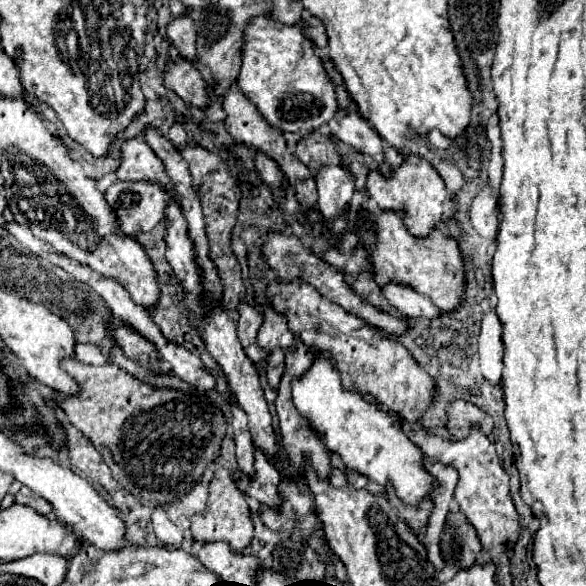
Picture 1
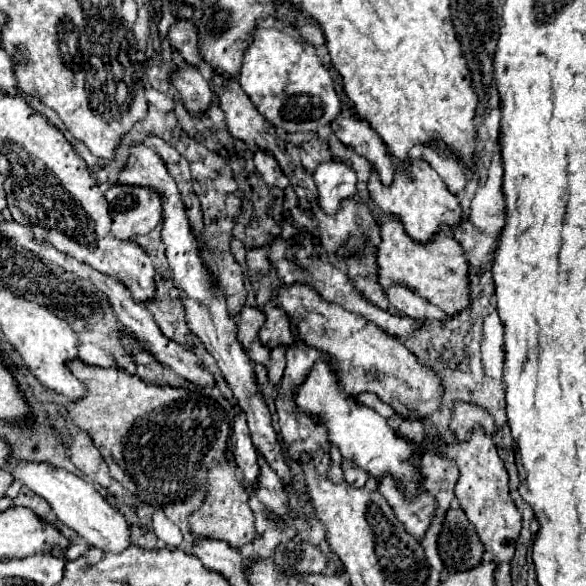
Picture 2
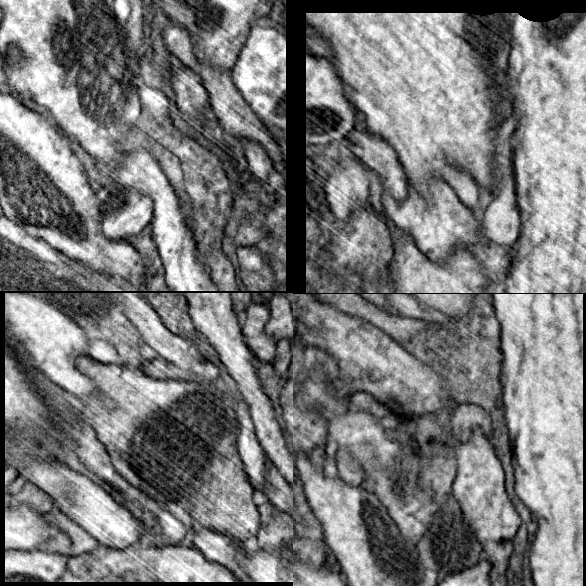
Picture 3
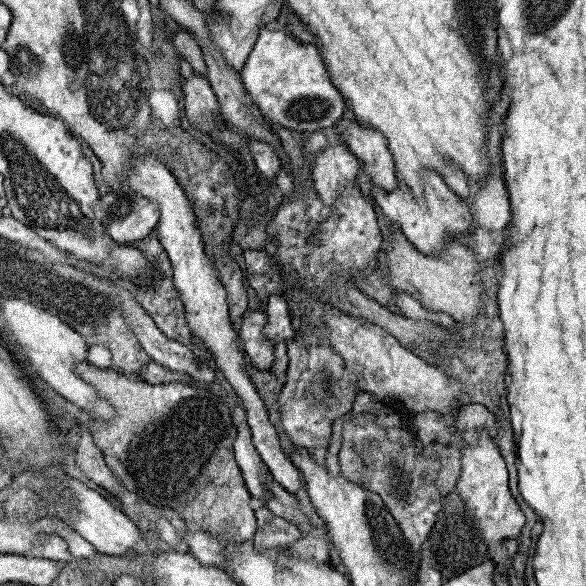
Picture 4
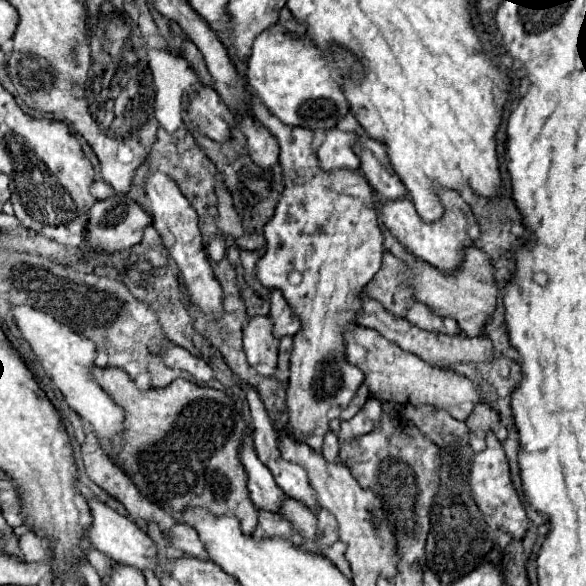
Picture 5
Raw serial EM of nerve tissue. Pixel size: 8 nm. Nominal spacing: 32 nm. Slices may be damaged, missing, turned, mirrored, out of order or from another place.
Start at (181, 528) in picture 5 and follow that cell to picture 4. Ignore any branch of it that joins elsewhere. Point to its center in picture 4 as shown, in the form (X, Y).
(205, 546)

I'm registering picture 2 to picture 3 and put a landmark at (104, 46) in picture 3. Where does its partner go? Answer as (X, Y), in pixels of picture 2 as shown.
(112, 48)

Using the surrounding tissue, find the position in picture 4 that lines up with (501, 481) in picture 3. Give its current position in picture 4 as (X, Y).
(505, 481)

